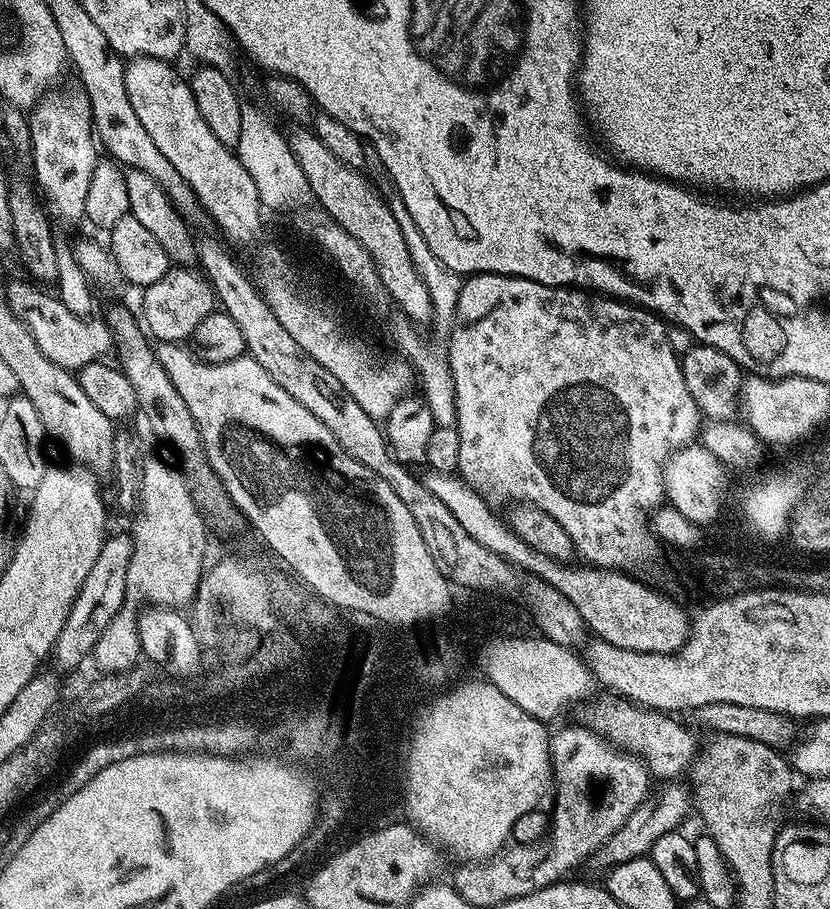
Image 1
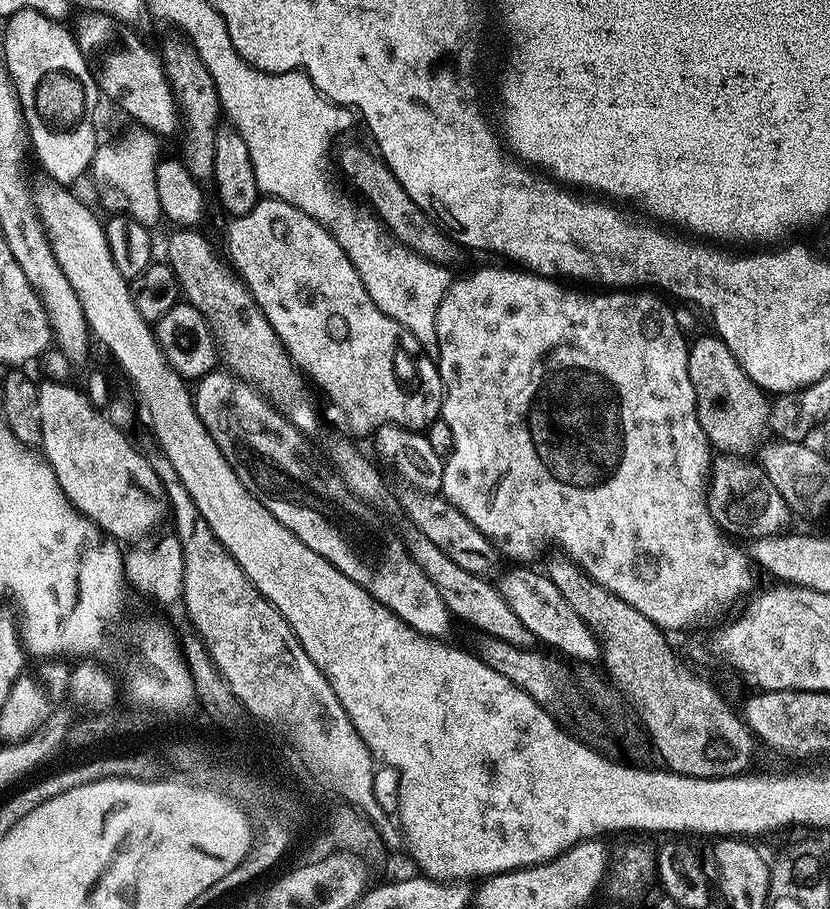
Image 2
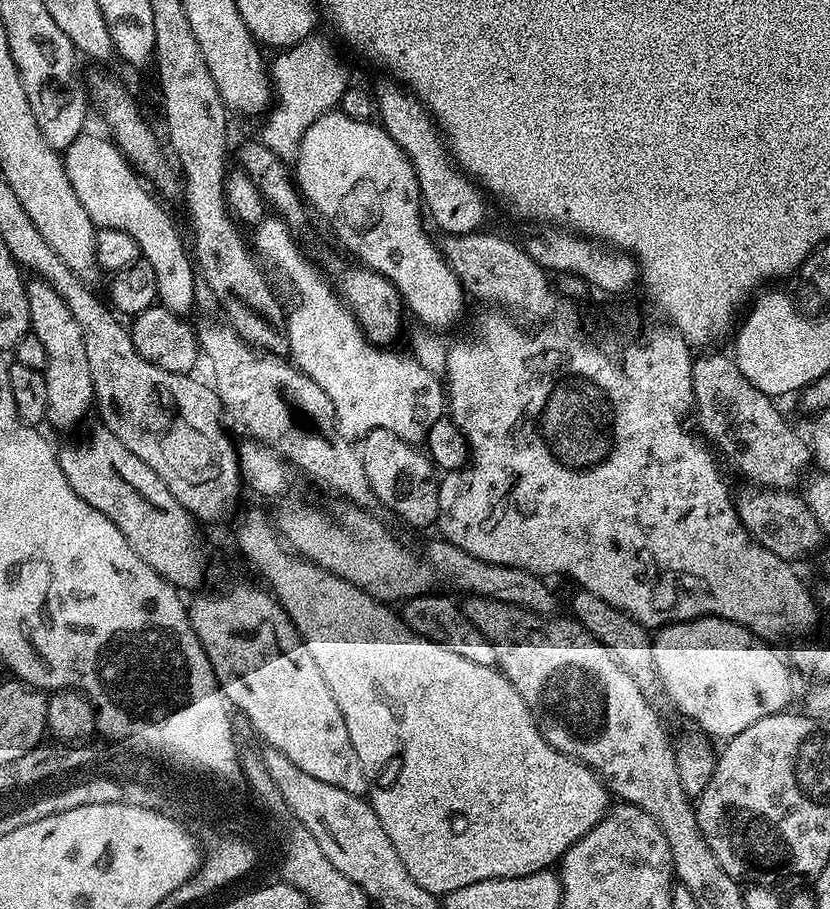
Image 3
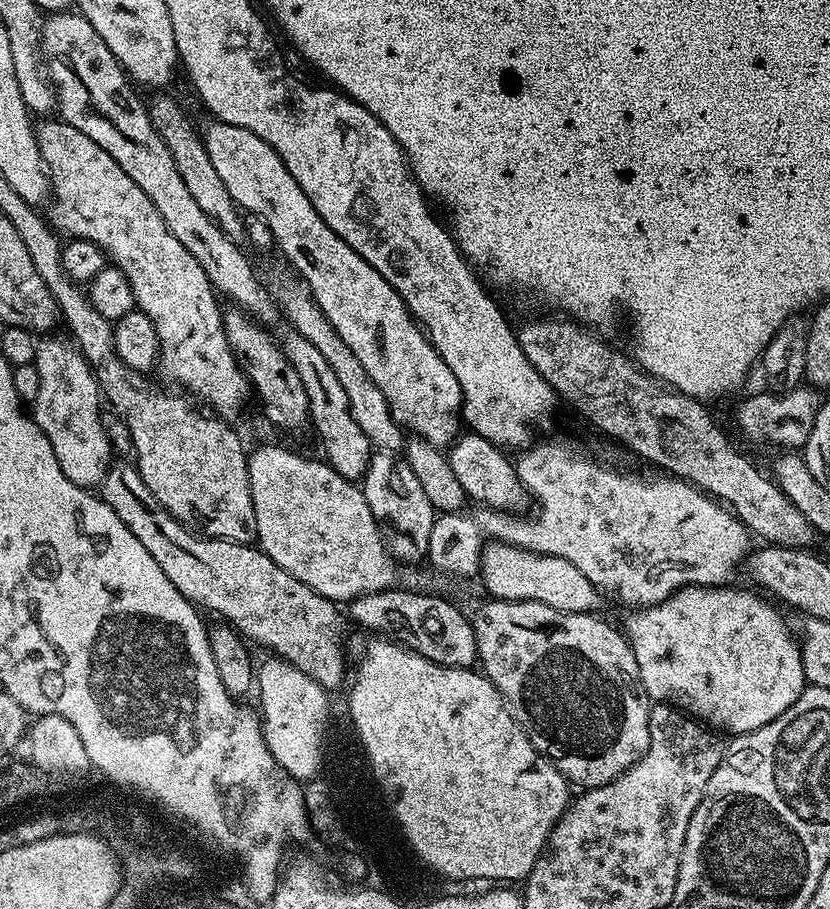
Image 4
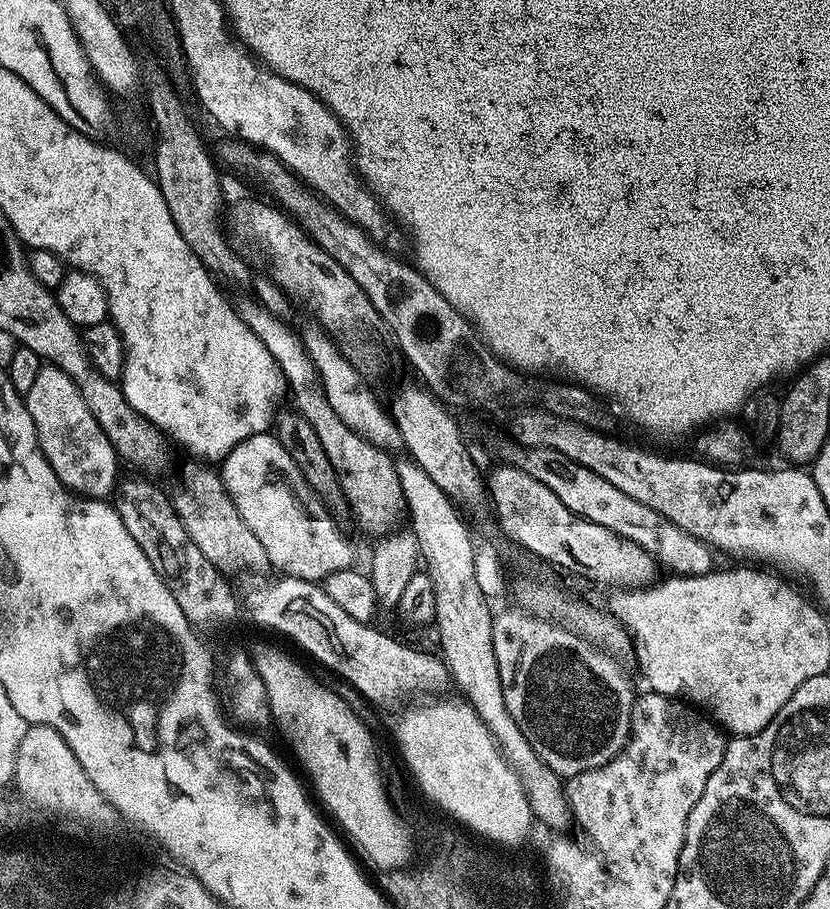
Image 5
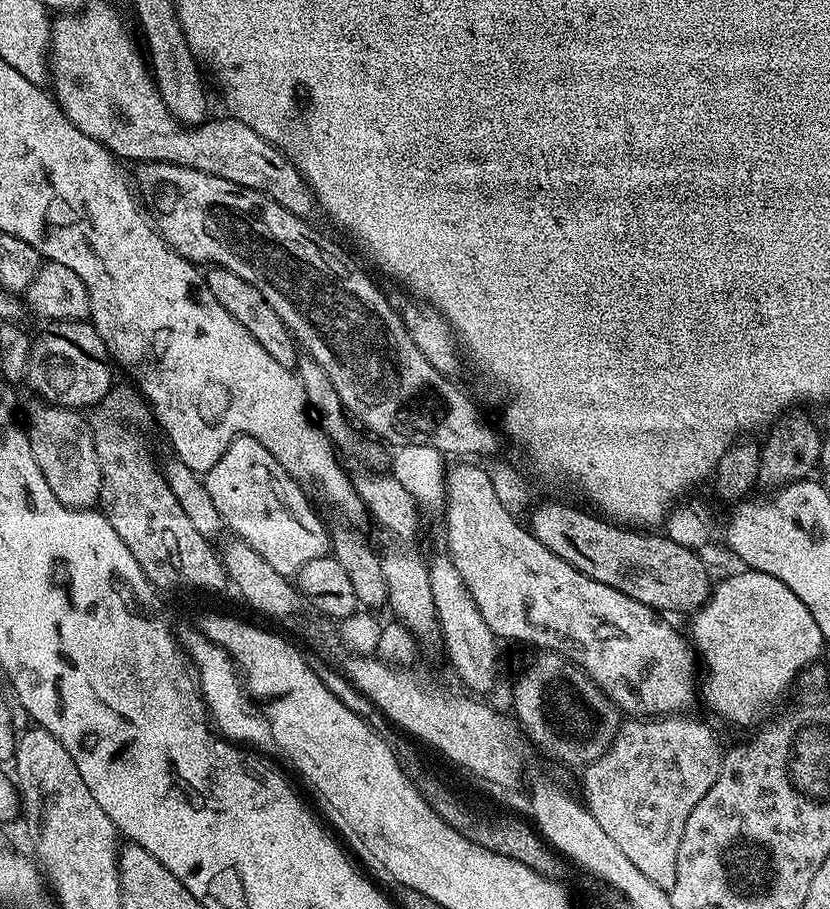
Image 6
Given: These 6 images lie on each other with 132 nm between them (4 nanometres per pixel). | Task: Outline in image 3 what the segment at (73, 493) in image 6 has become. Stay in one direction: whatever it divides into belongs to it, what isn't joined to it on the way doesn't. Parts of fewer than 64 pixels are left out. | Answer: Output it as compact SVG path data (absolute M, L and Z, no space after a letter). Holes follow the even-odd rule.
M32 278L26 284L28 290L28 305L30 306L30 322L32 323L31 335L37 336L46 350L47 368L43 374L46 378L46 398L48 399L47 423L56 428L72 428L84 415L94 408L96 395L94 394L94 382L90 378L90 362L86 362L86 342L82 334L82 326L78 324L78 318L70 312L70 306L66 304L54 290L54 286L39 278Z

